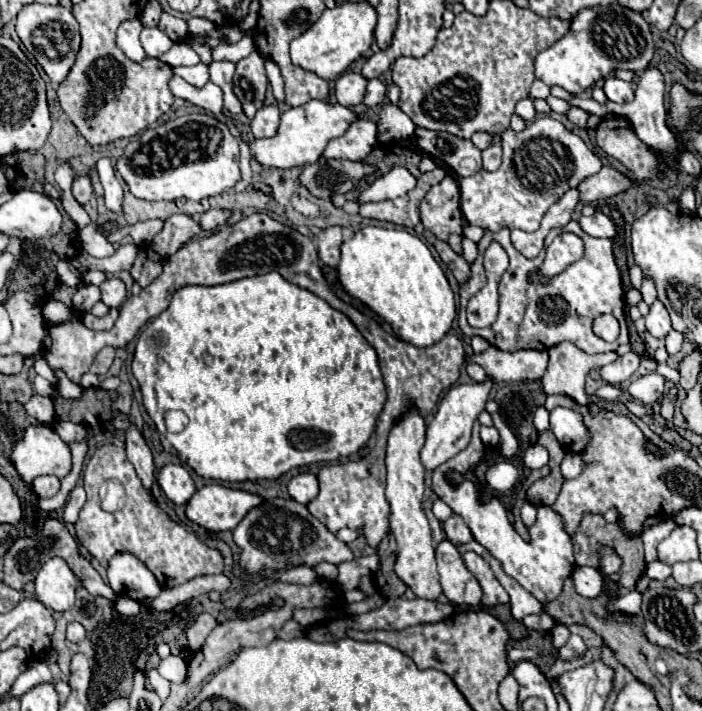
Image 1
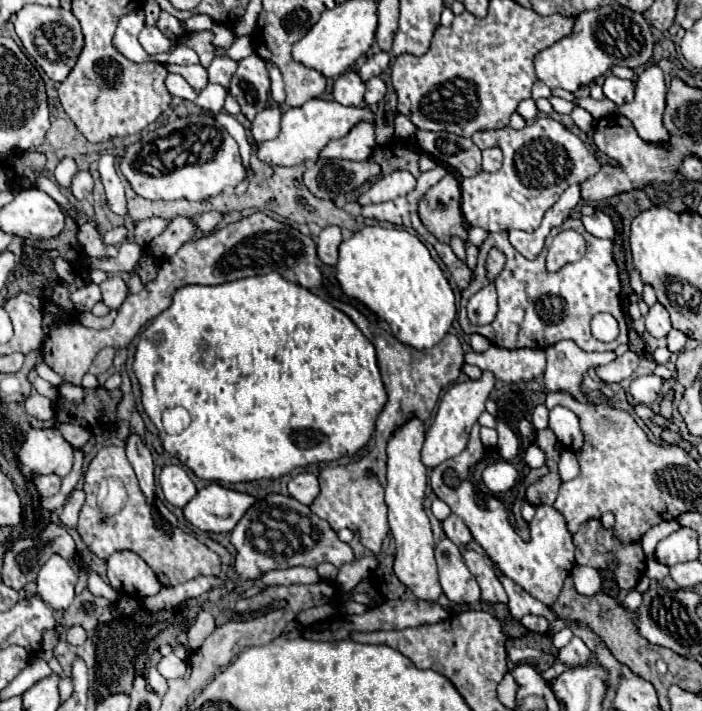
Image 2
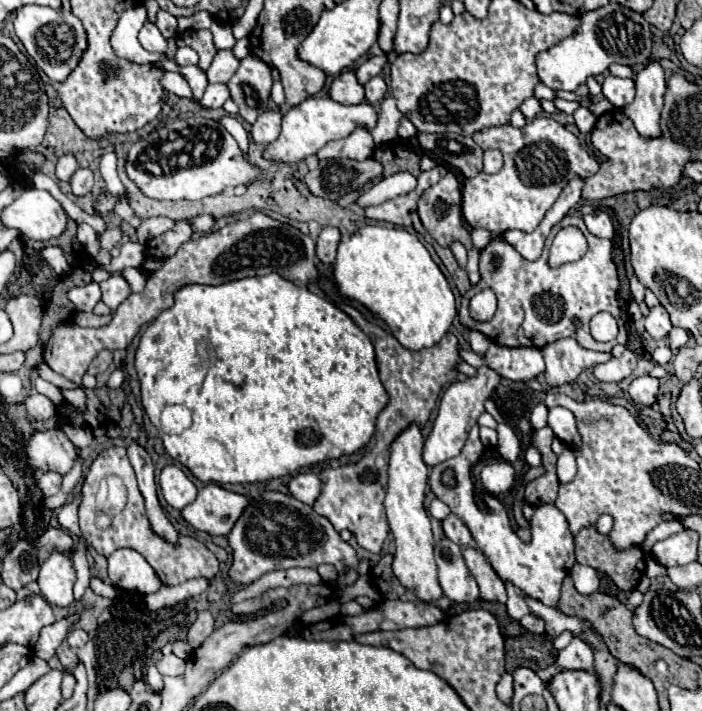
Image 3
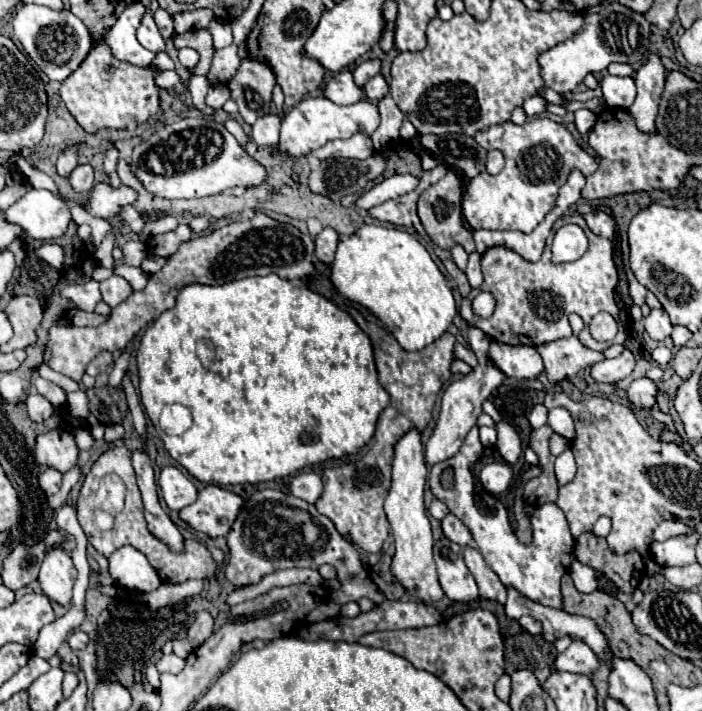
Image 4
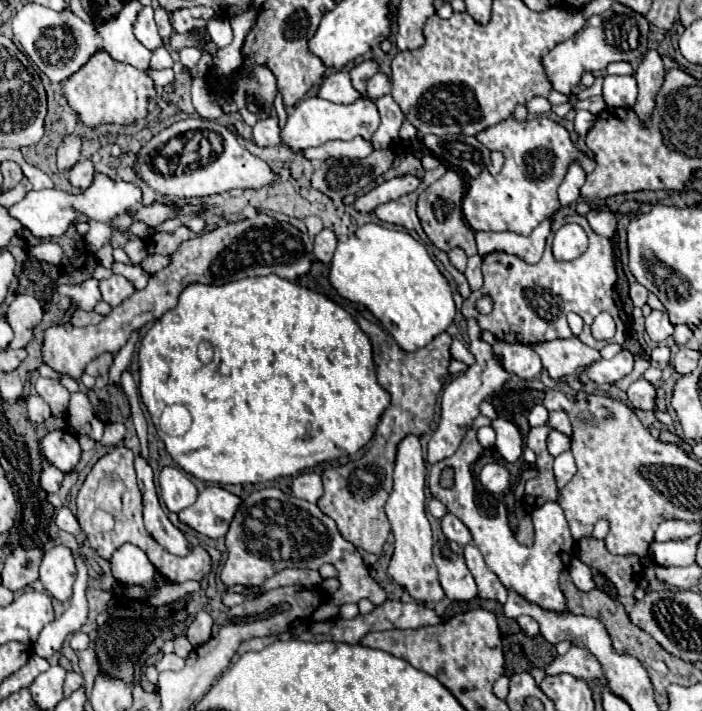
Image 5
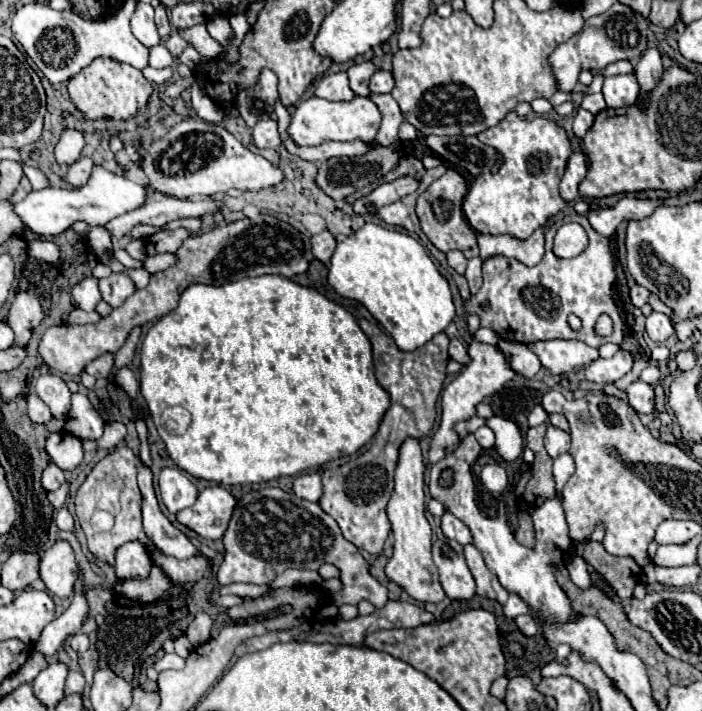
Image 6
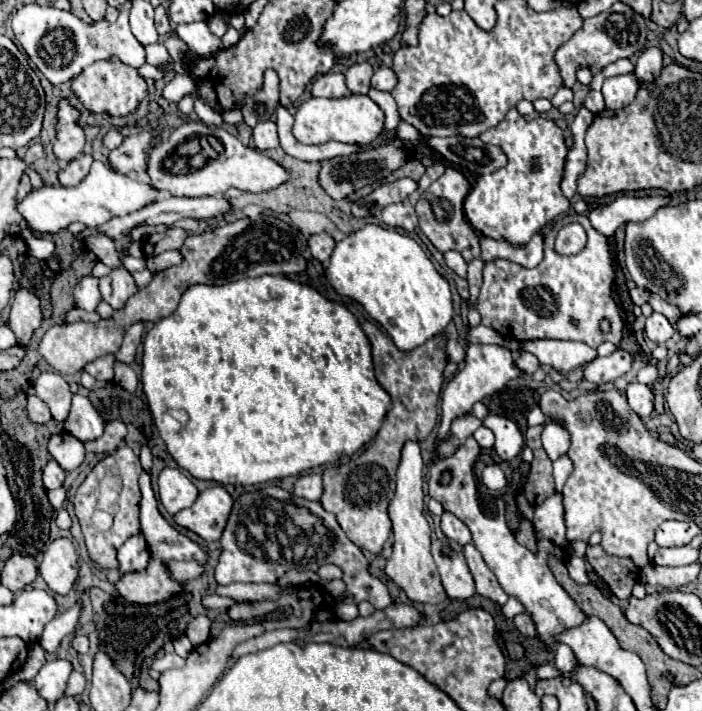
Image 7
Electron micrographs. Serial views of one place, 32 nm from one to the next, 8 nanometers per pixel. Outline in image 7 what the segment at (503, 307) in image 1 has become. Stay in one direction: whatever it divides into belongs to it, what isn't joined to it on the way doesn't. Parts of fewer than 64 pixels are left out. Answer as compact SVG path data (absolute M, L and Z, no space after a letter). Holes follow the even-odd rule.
M564 214L545 235L544 260L536 268L528 270L508 260L494 260L484 266L484 282L480 286L478 312L482 316L482 324L494 328L504 338L580 340L592 348L596 348L604 340L618 344L623 338L625 324L620 318L616 302L612 300L612 282L614 268L610 262L606 236L592 228L588 216ZM570 222L580 222L584 226L588 242L582 252L574 256L560 256L554 250L554 241L558 230ZM602 320L610 322L610 332L600 330Z

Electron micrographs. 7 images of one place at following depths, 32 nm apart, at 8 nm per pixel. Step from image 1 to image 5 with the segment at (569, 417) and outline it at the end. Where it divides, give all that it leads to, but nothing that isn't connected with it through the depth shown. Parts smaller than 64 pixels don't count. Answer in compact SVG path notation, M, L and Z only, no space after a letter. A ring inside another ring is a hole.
M558 410L558 412L550 412L550 420L548 420L548 424L550 424L552 428L556 428L556 430L564 432L566 436L570 436L570 434L572 434L570 418L568 418L568 416L566 416L566 412L562 412L562 410Z

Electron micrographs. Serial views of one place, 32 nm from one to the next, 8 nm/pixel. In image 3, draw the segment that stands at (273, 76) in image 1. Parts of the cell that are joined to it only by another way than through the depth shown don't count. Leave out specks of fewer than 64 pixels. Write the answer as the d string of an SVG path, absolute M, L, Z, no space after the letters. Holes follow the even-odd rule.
M272 68L272 76L274 76L274 86L272 86L272 100L274 104L284 104L284 90L282 90L282 84L280 84L280 78L278 78L278 72Z

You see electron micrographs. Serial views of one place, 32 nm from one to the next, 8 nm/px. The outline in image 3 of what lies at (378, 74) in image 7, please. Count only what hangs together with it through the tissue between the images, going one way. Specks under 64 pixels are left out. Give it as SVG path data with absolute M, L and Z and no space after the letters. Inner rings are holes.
M374 76L372 80L368 80L364 84L364 90L366 90L366 102L370 102L370 104L382 102L386 98L386 94L388 94L388 86L380 76Z

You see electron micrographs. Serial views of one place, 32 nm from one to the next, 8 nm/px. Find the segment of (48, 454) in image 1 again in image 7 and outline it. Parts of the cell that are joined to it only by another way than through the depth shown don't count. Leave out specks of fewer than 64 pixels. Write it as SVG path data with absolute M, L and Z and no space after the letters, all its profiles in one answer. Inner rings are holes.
M62 432L50 438L48 442L48 450L52 454L52 458L66 470L76 470L82 462L84 462L84 444L80 440L76 440L72 434Z

